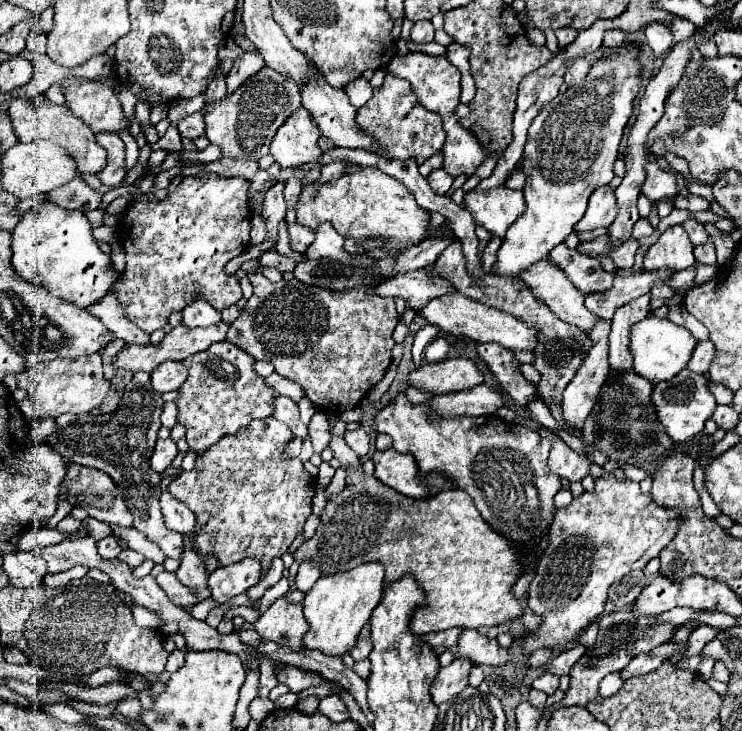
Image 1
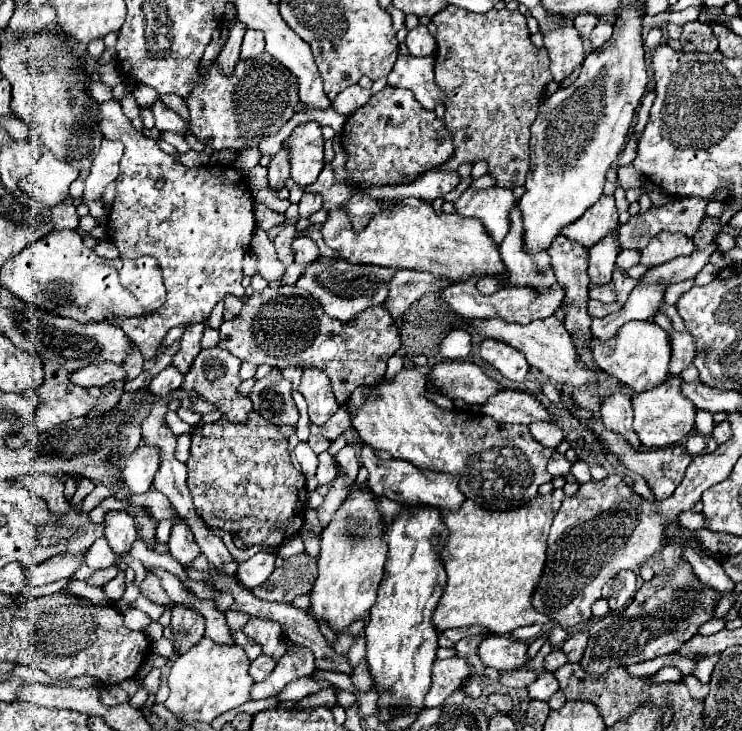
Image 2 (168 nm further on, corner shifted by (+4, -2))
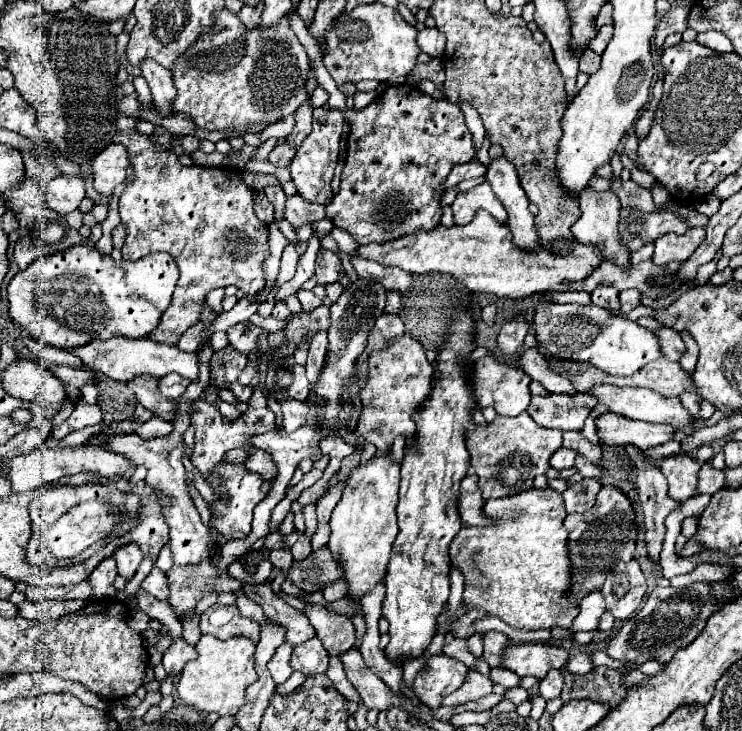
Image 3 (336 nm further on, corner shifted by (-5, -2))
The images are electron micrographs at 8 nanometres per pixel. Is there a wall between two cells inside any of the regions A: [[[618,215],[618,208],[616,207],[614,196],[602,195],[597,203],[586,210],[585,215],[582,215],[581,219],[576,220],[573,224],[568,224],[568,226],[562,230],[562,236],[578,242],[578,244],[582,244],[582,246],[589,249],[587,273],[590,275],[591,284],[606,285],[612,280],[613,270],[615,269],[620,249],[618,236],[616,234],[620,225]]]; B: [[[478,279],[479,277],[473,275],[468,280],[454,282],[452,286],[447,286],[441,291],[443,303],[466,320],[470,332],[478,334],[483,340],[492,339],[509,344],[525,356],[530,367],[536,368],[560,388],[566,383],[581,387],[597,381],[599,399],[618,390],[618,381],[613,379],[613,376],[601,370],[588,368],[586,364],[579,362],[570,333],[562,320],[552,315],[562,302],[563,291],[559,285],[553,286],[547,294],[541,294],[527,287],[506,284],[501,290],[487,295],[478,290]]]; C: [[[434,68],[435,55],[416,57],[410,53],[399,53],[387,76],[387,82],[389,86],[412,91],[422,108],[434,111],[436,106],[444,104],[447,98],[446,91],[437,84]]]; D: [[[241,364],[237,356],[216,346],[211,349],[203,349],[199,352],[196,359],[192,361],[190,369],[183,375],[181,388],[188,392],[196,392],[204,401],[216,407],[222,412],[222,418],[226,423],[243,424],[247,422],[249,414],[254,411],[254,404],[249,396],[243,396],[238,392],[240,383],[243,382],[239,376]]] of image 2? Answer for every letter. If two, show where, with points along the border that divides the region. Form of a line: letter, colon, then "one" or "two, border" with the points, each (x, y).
A: two, border (615, 232), (610, 231), (606, 233), (588, 248)
B: two, border (552, 316), (536, 318), (522, 324), (497, 315), (468, 318), (466, 320)
C: one
D: one

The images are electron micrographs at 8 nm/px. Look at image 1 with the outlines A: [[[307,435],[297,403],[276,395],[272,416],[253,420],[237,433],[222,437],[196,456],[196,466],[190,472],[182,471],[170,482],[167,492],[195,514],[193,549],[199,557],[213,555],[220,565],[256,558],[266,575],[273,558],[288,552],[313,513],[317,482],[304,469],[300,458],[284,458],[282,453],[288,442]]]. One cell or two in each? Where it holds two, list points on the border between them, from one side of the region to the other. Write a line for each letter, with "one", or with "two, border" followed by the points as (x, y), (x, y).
A: two, border (272, 416), (281, 421), (295, 437)

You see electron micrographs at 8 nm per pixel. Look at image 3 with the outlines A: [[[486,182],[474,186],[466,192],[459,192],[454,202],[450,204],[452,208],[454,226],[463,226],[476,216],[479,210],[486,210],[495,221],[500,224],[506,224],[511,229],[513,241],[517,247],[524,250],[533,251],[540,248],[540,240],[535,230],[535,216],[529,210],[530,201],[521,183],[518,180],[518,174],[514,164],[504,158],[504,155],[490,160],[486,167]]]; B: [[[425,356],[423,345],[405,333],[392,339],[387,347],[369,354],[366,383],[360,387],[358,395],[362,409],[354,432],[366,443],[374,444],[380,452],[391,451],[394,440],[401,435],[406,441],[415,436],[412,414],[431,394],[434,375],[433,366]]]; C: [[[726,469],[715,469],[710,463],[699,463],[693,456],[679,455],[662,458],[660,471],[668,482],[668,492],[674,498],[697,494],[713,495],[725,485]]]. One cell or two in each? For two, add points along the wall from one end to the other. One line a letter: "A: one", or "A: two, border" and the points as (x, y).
A: two, border (486, 181), (506, 211), (506, 222)
B: one
C: two, border (702, 463), (697, 472), (698, 493)

